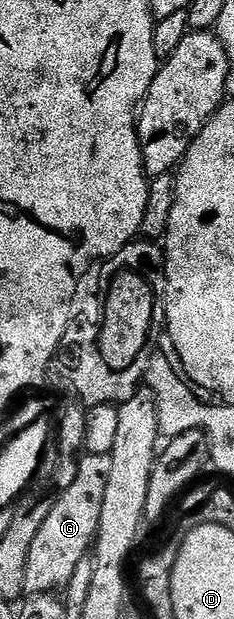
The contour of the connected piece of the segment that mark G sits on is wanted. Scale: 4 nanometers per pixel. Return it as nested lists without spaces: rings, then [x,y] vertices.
[[[110,452],[91,453],[79,457],[77,471],[71,477],[72,486],[61,493],[58,507],[51,506],[49,515],[33,547],[29,547],[29,560],[25,563],[25,594],[54,594],[62,590],[73,579],[77,563],[88,556],[94,546],[95,535],[99,531],[101,503],[105,503],[105,487],[109,483],[109,471],[113,471],[113,459]]]

